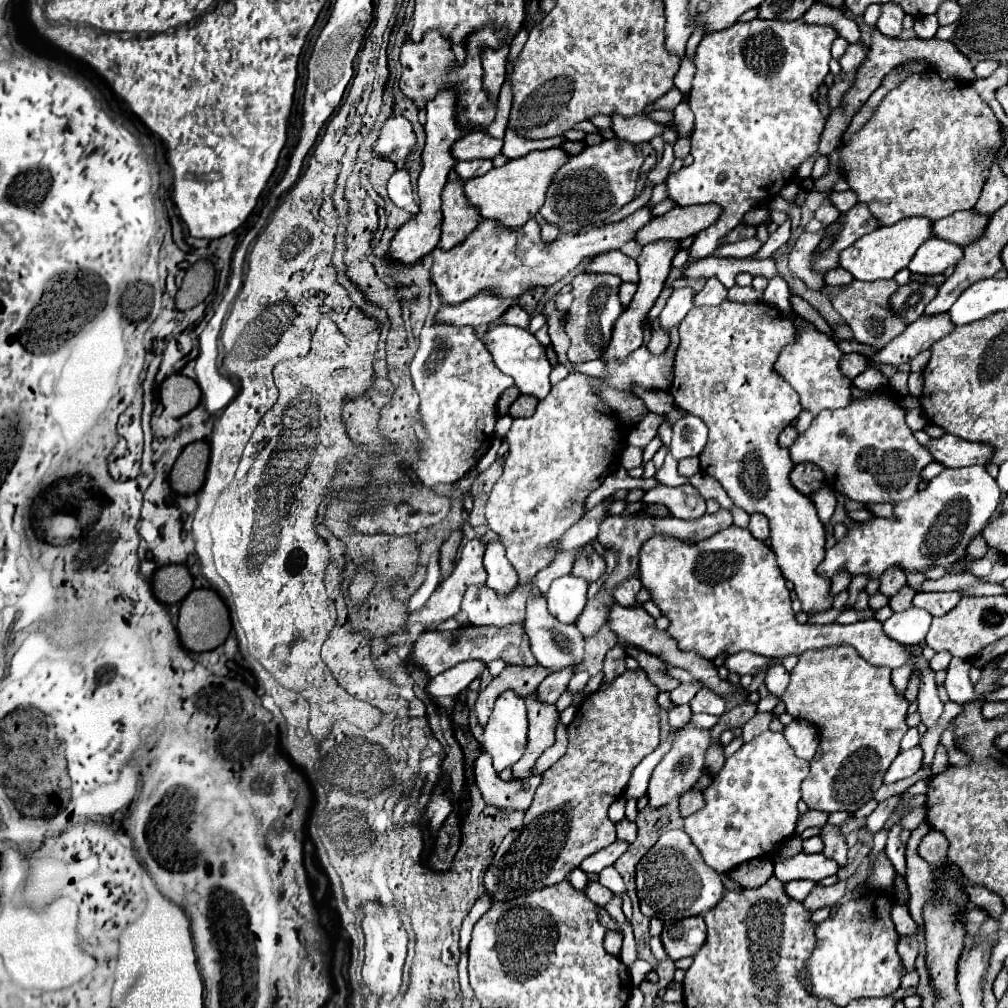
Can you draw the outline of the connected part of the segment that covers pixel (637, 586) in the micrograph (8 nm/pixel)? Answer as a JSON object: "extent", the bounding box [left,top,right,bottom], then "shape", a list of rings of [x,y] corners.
{"extent":[613,578,641,608],"shape":[[[629,578],[629,580],[625,580],[623,584],[617,586],[617,590],[615,590],[613,596],[617,598],[617,604],[633,608],[633,606],[637,606],[637,594],[639,594],[639,590],[641,590],[641,580],[639,578]]]}

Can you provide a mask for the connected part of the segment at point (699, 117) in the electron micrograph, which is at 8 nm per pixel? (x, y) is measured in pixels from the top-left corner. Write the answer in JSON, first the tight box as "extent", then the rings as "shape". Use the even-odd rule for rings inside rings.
{"extent":[667,18,839,258],"shape":[[[755,18],[751,22],[737,22],[733,24],[731,28],[727,30],[721,30],[721,32],[713,32],[713,34],[707,34],[701,44],[697,46],[697,54],[695,54],[695,78],[693,78],[693,88],[689,92],[689,106],[695,114],[695,130],[691,134],[691,154],[693,154],[693,164],[691,166],[683,166],[679,172],[675,174],[669,174],[667,176],[667,186],[669,186],[669,198],[673,198],[679,206],[689,206],[689,204],[707,204],[707,202],[715,202],[715,204],[721,204],[723,206],[723,214],[721,218],[709,226],[707,230],[699,232],[695,236],[695,242],[691,246],[691,258],[705,258],[707,254],[713,254],[713,250],[721,244],[721,238],[733,230],[737,224],[741,224],[741,218],[743,214],[751,208],[760,204],[766,204],[767,199],[773,199],[775,194],[779,194],[779,190],[789,182],[789,178],[795,176],[799,164],[817,154],[817,144],[819,144],[819,136],[823,132],[823,126],[825,126],[825,118],[823,114],[819,112],[817,108],[817,102],[813,100],[813,94],[819,90],[819,86],[825,82],[825,76],[829,74],[829,60],[831,60],[831,44],[833,40],[839,38],[839,32],[829,26],[829,24],[807,24],[805,20],[761,20],[761,18]],[[725,174],[725,180],[719,180],[719,176]]]}

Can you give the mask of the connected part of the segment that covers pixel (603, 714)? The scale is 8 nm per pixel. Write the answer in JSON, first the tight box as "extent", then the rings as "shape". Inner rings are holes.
{"extent":[485,668,661,902],"shape":[[[637,668],[625,670],[605,688],[585,696],[585,700],[577,708],[573,722],[567,726],[567,752],[547,772],[543,772],[543,780],[535,790],[533,804],[525,812],[523,826],[509,832],[489,864],[489,870],[485,874],[485,888],[495,902],[517,898],[521,894],[531,894],[545,886],[563,882],[569,872],[577,868],[587,856],[599,852],[617,838],[615,824],[609,820],[607,810],[617,798],[623,796],[635,766],[659,746],[661,706],[657,704],[657,694],[659,688],[647,678],[645,670]]]}

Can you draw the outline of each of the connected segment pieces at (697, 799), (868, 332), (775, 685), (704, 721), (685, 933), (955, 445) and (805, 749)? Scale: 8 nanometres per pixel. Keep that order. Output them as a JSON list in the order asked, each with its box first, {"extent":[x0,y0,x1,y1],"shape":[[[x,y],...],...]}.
[{"extent":[679,790,705,818],"shape":[[[689,790],[689,792],[685,792],[685,794],[679,798],[679,814],[681,814],[683,818],[687,818],[687,816],[691,816],[693,812],[697,812],[703,804],[705,804],[705,802],[703,802],[703,794],[697,792],[697,790]]]},{"extent":[831,280,907,350],"shape":[[[853,280],[851,286],[845,292],[837,294],[831,302],[833,302],[835,310],[843,316],[843,320],[851,326],[857,342],[869,344],[869,346],[881,350],[889,340],[893,340],[907,328],[907,324],[903,320],[899,320],[897,316],[893,316],[889,310],[889,296],[895,290],[897,290],[895,280],[875,280],[875,282]]]},{"extent":[765,664,789,696],"shape":[[[775,664],[769,668],[767,676],[765,676],[765,684],[769,688],[771,694],[775,696],[783,696],[787,684],[789,684],[789,672],[781,666],[781,664]]]},{"extent":[689,714,717,728],"shape":[[[693,714],[689,724],[695,724],[697,728],[711,728],[713,724],[717,724],[717,716],[709,716],[709,714]]]},{"extent":[661,916,705,960],"shape":[[[701,916],[665,922],[661,940],[671,960],[695,956],[705,942],[705,922]]]},{"extent":[927,434,995,468],"shape":[[[945,434],[943,438],[931,440],[927,444],[933,458],[947,468],[963,468],[971,464],[987,464],[995,454],[995,448],[989,444],[967,442],[953,434]]]},{"extent":[783,720,819,760],"shape":[[[793,720],[783,730],[783,734],[799,758],[813,760],[817,746],[819,746],[819,732],[813,724],[809,724],[805,720]]]}]

